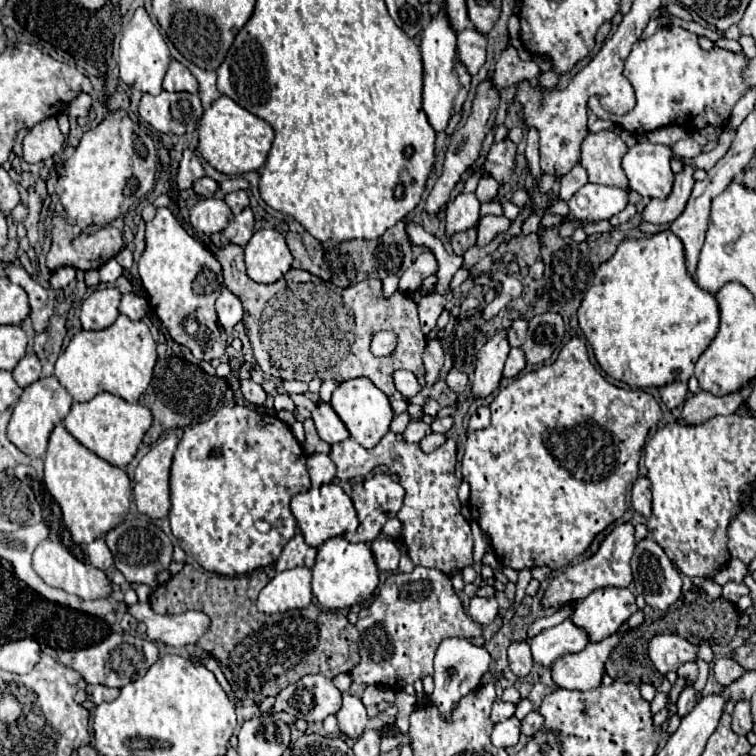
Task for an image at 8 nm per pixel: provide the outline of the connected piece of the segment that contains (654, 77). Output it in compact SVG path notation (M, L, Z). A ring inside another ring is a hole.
M663 25L649 39L639 39L625 61L623 73L637 95L635 109L617 117L601 107L597 95L587 105L599 119L611 119L633 135L645 135L667 125L679 125L689 131L703 125L725 127L733 105L747 93L741 79L745 65L745 55L735 55L719 47L703 51L695 33L677 25Z

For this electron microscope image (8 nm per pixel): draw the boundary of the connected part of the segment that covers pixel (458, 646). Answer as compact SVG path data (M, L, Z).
M447 639L443 645L439 645L435 655L435 691L431 693L431 703L439 709L443 719L451 719L453 709L465 697L469 691L477 689L481 683L481 677L487 673L491 663L491 657L485 647L477 647L471 641L465 639Z

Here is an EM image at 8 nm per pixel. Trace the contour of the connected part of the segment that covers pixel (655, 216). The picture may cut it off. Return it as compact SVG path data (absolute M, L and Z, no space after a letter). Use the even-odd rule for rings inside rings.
M683 165L683 171L675 173L675 181L673 181L673 189L671 189L669 197L651 199L651 203L643 209L643 219L647 223L657 223L657 225L675 221L683 213L683 209L691 197L691 191L695 185L693 173L695 173L695 169L691 165Z

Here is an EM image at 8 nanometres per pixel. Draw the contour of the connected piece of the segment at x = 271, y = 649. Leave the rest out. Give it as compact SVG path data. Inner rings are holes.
M185 565L183 571L171 577L169 583L159 585L151 595L151 607L155 613L163 615L179 615L185 611L201 611L211 619L209 629L201 639L197 639L197 647L211 653L217 663L221 665L223 675L227 677L235 699L253 699L255 703L261 703L265 697L277 697L287 685L299 681L303 675L309 673L321 673L325 677L337 677L339 673L349 673L359 663L359 633L355 625L349 623L349 619L343 613L325 611L319 605L311 603L305 609L291 609L285 613L265 615L259 613L255 603L259 591L269 583L269 577L257 569L247 575L237 577L223 577L209 571L199 571L191 565Z

